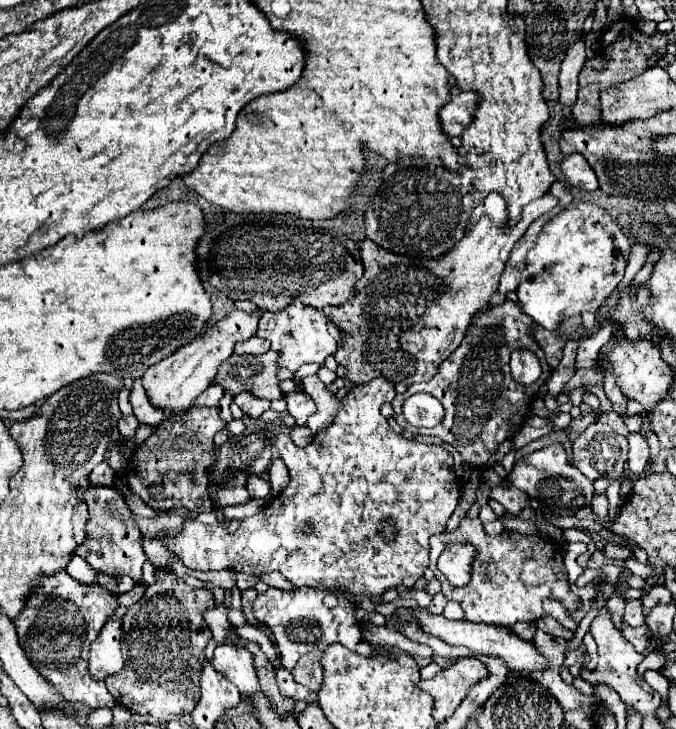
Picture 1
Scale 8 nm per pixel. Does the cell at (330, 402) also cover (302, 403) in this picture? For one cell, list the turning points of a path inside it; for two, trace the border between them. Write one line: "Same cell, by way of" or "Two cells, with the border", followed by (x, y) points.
Two cells, with the border (301, 389), (305, 390), (313, 398), (313, 401), (315, 401), (315, 405), (317, 405), (317, 413), (309, 417), (309, 420), (307, 421), (307, 426)

